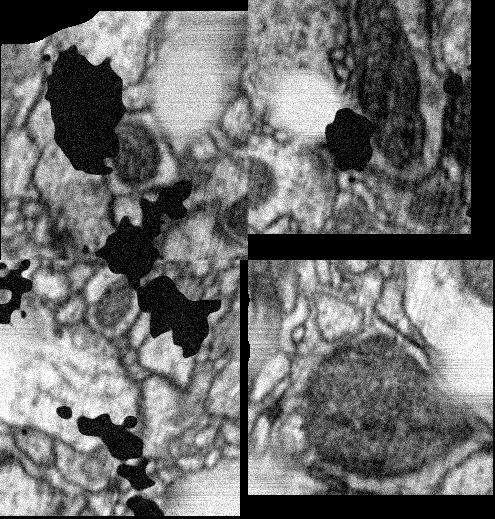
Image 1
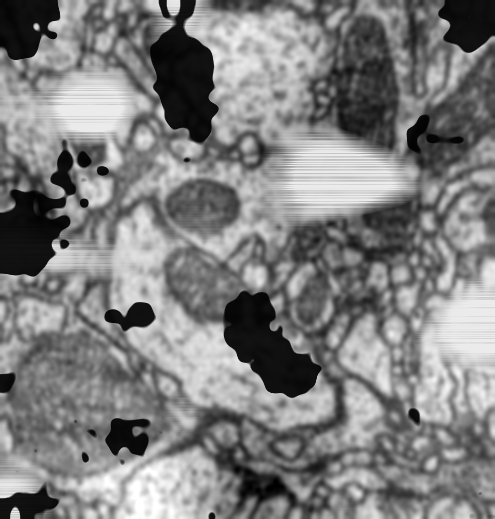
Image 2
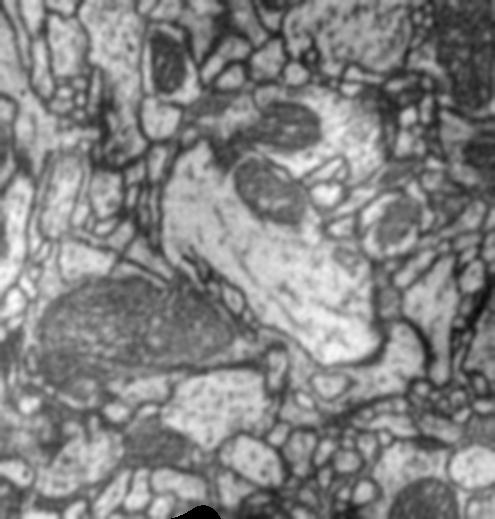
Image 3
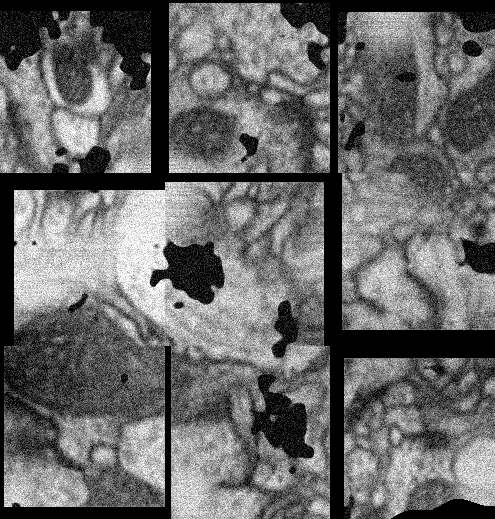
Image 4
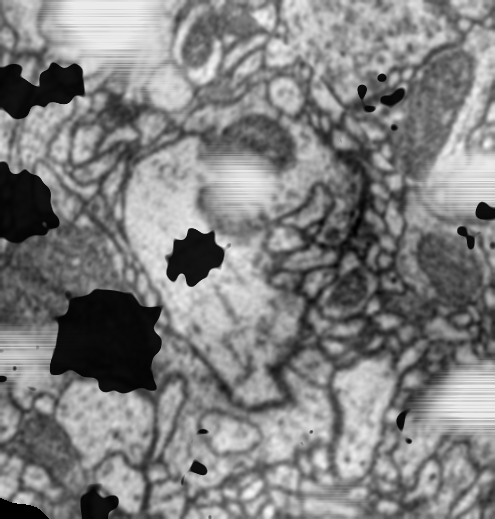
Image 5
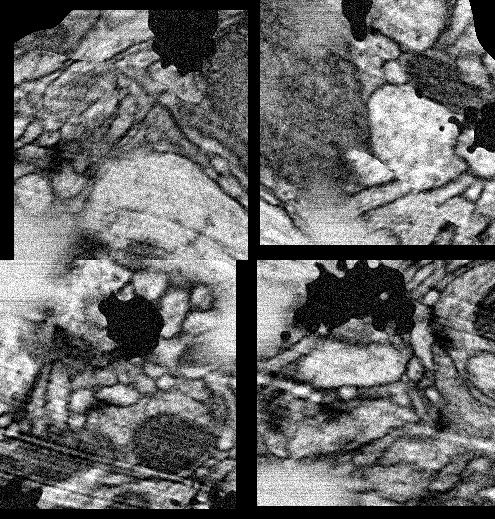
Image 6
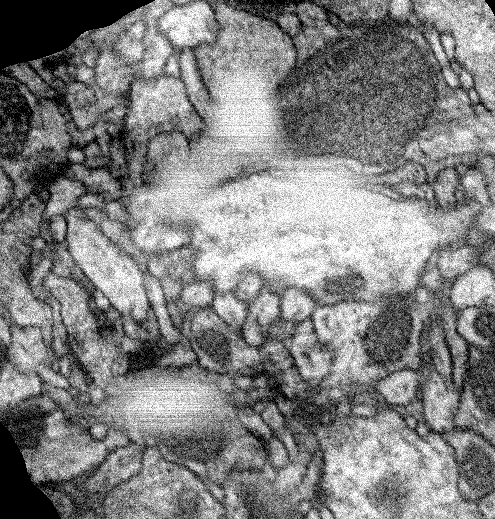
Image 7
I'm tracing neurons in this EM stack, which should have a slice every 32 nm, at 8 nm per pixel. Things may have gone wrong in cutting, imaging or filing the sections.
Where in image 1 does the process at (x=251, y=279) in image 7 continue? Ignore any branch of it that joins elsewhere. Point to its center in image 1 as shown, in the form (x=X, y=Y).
(x=72, y=310)

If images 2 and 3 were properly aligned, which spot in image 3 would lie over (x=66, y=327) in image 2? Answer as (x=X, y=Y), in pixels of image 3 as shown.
(x=114, y=270)

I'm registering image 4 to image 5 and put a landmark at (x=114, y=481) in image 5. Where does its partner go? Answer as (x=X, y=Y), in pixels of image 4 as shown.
(x=224, y=514)

